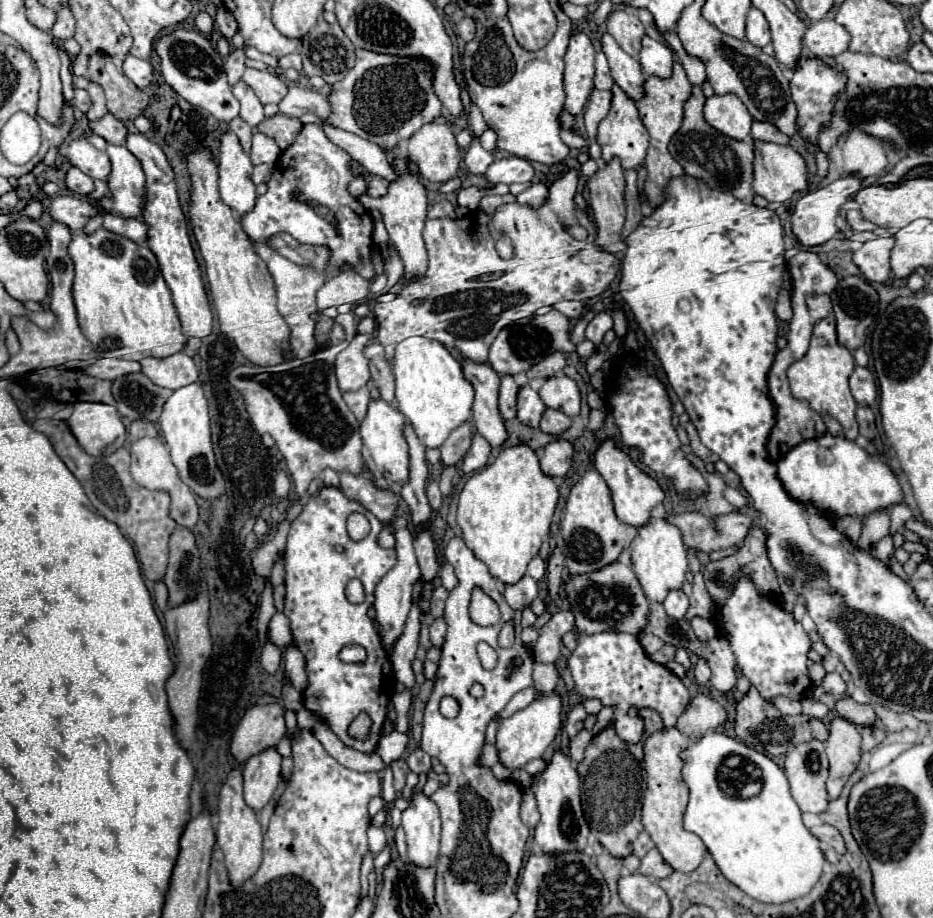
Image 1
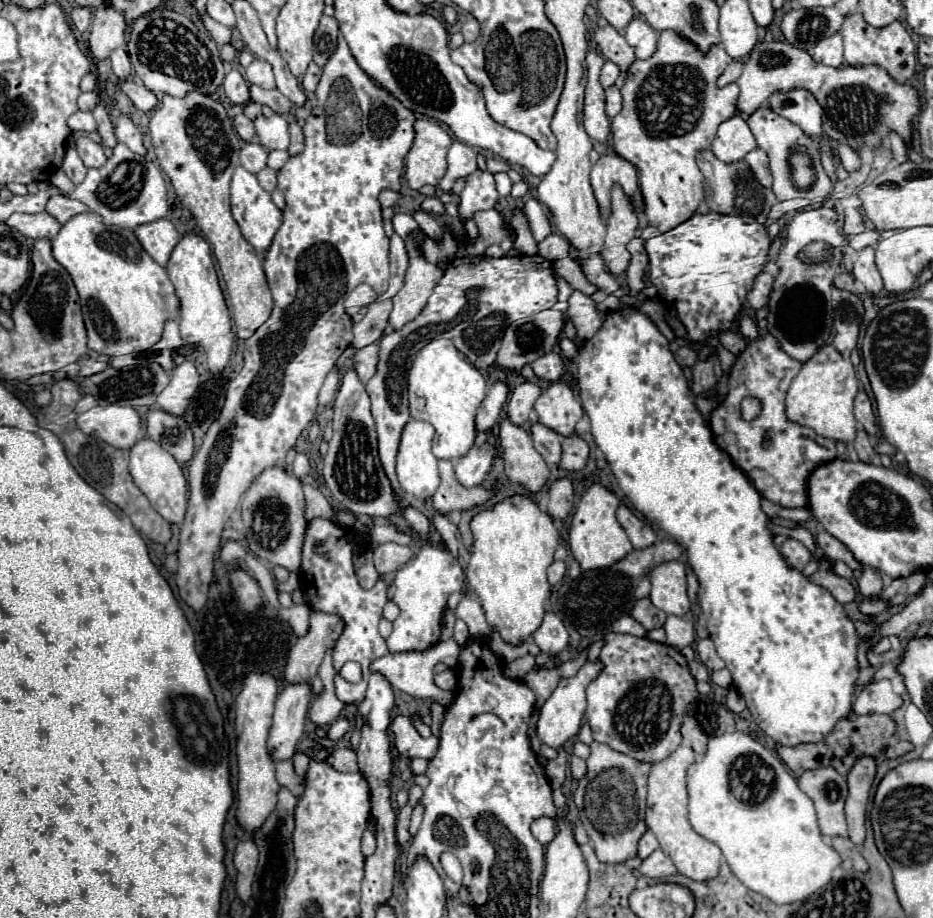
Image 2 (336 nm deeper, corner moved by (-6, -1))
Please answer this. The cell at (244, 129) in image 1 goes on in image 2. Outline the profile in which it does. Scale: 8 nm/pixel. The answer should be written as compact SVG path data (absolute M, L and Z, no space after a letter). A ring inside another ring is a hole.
M236 115L234 117L234 127L238 131L238 135L244 139L244 141L250 141L254 137L254 123L246 117L246 115Z

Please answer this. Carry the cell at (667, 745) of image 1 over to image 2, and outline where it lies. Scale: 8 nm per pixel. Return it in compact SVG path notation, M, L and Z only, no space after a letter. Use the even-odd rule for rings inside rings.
M680 745L668 759L652 765L650 775L648 775L646 825L648 825L648 829L656 835L658 843L660 843L660 849L662 849L664 853L668 853L668 857L672 857L672 863L676 865L676 869L678 869L680 875L684 875L684 877L688 877L688 879L694 879L694 881L710 881L710 879L714 879L716 875L720 875L720 871L718 874L718 869L722 867L722 863L726 863L726 859L724 859L724 853L722 853L722 849L720 851L718 845L714 845L712 841L708 841L708 839L704 839L702 835L698 835L698 833L692 829L692 825L690 825L690 809L688 809L690 799L686 797L686 771L688 771L688 767L690 767L692 763L694 763L694 751L692 751L692 747Z

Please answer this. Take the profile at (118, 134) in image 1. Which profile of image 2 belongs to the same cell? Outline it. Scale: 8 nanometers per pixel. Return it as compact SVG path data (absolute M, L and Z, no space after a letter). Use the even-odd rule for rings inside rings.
M76 111L70 119L68 119L68 127L72 131L82 131L82 133L92 133L96 131L96 119L92 117L92 113L84 113L84 111Z

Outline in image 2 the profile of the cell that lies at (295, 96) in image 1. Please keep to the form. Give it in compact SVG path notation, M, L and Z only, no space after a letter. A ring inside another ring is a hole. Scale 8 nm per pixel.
M250 85L250 99L254 103L260 105L268 105L272 111L276 111L278 115L286 115L292 109L292 103L288 101L288 97L284 97L278 89L260 89L258 85Z

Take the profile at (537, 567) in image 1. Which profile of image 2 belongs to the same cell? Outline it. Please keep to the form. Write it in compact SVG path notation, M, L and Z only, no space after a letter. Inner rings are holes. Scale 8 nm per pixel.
M554 561L550 565L550 569L548 569L548 581L550 581L550 585L556 585L564 577L564 573L566 573L566 563L564 561Z

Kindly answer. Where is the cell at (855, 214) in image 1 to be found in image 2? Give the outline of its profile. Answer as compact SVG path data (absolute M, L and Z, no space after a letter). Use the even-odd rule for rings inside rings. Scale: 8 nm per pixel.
M846 209L844 215L844 233L846 235L856 235L864 231L864 221L862 215L858 213L858 209Z

